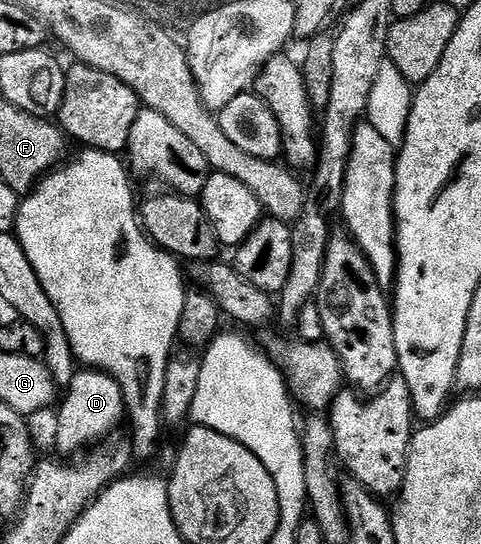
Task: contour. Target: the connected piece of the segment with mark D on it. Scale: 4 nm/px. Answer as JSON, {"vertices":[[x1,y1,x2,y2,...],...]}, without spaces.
{"vertices":[[88,368,78,371,69,382,69,391,66,392,65,399,61,402,61,411,57,414,57,450,61,456,77,456,104,443,110,437,108,434,127,418,125,397,110,374]]}

